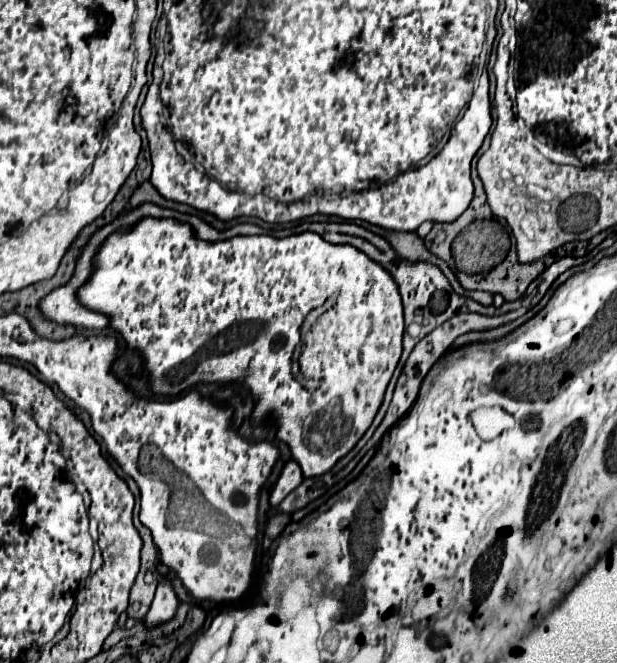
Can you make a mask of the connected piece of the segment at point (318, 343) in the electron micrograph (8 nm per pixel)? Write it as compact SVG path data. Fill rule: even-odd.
M145 216L137 224L127 226L127 228L119 228L103 240L101 248L93 256L91 276L77 293L77 302L91 312L107 316L109 318L109 328L113 328L121 334L127 348L137 350L141 354L143 370L141 370L139 376L145 376L149 380L149 386L151 386L153 394L175 396L175 394L183 394L185 390L195 388L197 384L233 384L233 382L237 382L237 384L243 384L245 388L249 388L251 394L253 394L253 400L255 400L255 406L253 406L253 412L251 412L251 424L253 426L265 426L265 424L273 426L275 436L289 446L291 456L303 468L305 478L321 476L327 470L331 470L331 466L341 456L345 456L357 444L357 440L367 432L367 428L371 426L371 422L373 422L373 418L375 418L375 414L377 414L377 410L383 402L385 388L391 380L391 374L393 374L403 350L402 340L405 332L403 302L401 302L399 286L393 280L393 276L381 264L371 260L367 254L359 252L355 246L351 246L351 244L331 244L331 242L323 240L317 232L301 232L301 234L291 234L291 236L285 236L285 238L273 238L273 236L265 236L265 234L233 236L229 240L207 242L207 240L199 240L195 236L195 230L191 228L189 222L181 222L181 220L175 220L175 218ZM327 298L331 298L333 304L325 312L325 324L315 324L311 328L311 332L307 332L307 346L305 346L307 356L303 356L301 362L297 360L299 370L295 374L295 346L299 344L301 324L303 324L305 316L309 314L309 310L321 306ZM309 414L313 414L313 448L309 444L305 444L305 436L303 436L303 424L305 424L305 418Z

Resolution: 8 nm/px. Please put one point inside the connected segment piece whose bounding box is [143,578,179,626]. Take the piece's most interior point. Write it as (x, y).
(163, 608)

